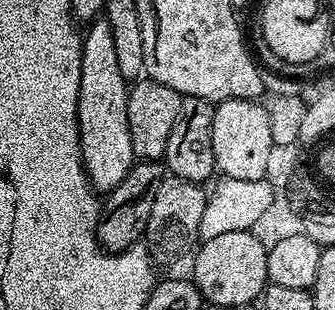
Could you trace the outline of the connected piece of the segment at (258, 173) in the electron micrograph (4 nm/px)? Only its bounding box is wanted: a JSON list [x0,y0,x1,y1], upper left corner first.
[211,96,275,180]

